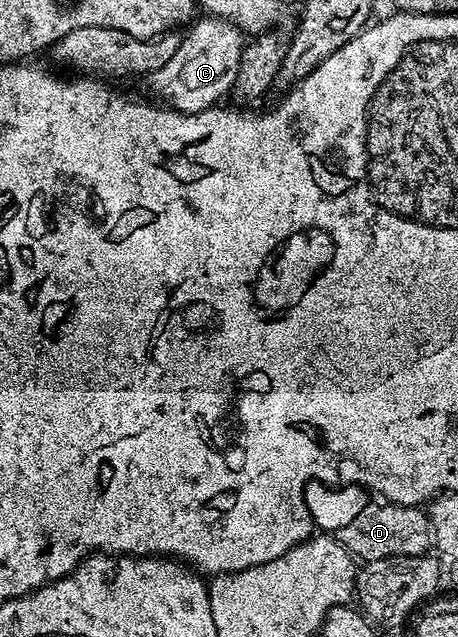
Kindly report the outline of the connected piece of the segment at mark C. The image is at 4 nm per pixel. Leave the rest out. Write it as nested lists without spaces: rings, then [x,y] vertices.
[[[200,18],[185,30],[188,32],[183,32],[174,57],[170,57],[162,69],[154,69],[146,77],[149,89],[157,95],[155,98],[175,111],[198,113],[207,107],[217,106],[223,100],[220,98],[231,92],[238,77],[238,61],[242,61],[246,42],[245,32],[228,19]]]

